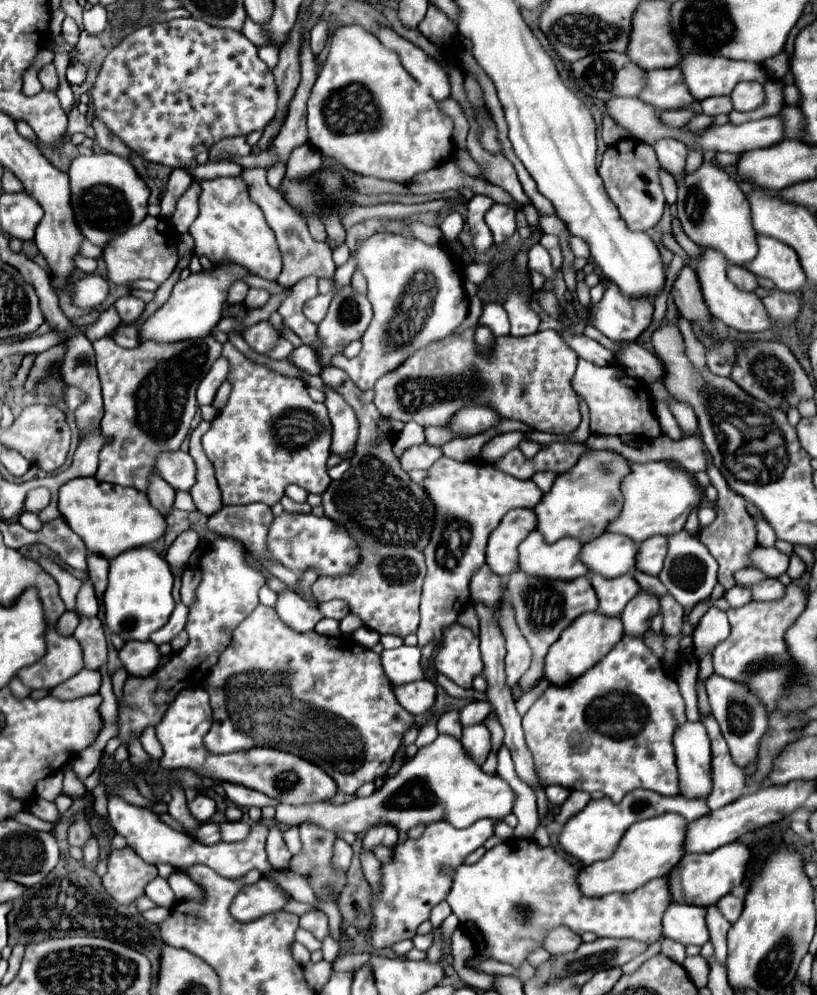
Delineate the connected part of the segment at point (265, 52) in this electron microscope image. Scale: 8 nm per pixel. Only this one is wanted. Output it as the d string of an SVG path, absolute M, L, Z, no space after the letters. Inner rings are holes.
M266 44L266 46L260 46L258 56L260 56L260 58L268 64L268 68L272 70L272 68L276 68L276 64L278 64L278 52L280 52L280 48L278 48L278 46Z

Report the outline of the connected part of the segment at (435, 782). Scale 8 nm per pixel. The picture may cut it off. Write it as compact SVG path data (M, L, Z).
M438 734L438 738L422 746L416 756L408 758L398 774L390 776L380 790L376 790L368 798L352 798L346 804L334 806L328 802L304 804L304 806L276 806L276 822L282 824L302 824L314 822L328 830L348 830L348 832L362 832L368 830L372 824L388 820L396 824L400 830L410 830L416 824L430 824L434 820L448 820L456 828L468 828L480 818L498 818L502 820L514 808L516 794L508 786L504 778L498 774L486 774L482 768L472 760L468 750L462 742L448 734Z

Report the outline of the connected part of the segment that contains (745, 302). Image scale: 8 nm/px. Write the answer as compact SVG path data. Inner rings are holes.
M704 250L700 262L694 262L690 258L690 266L696 270L696 274L700 278L702 292L706 296L710 314L716 320L724 322L728 328L734 328L738 332L752 332L752 334L756 334L756 332L764 332L764 330L772 328L774 320L768 316L762 300L754 292L742 292L742 290L738 290L736 286L730 284L728 278L724 278L726 264L728 264L728 260L724 256L720 256L720 252L712 252L712 250Z

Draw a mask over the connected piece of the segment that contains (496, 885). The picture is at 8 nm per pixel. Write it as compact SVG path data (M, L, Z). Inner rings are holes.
M514 838L494 846L482 856L480 862L472 866L458 866L452 872L452 890L446 898L452 912L458 916L460 924L468 930L472 940L476 940L476 960L498 960L514 966L516 970L528 956L542 948L544 936L556 926L568 926L576 934L594 932L596 936L612 936L612 938L638 938L644 942L656 942L662 936L660 920L664 916L664 908L670 904L666 878L654 878L646 882L642 888L628 894L608 894L602 898L586 898L578 892L576 872L572 864L560 858L550 846L540 846L532 838Z

